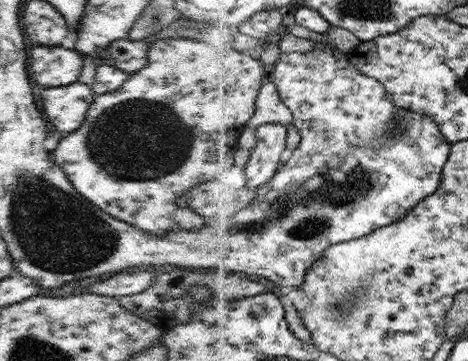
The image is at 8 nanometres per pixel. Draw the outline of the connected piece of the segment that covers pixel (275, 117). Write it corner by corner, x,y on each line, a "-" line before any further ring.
268,79
261,88
256,115
253,116
248,127
258,129
263,124
271,123
283,123
289,126
295,120
293,110
283,101
278,85
274,80

